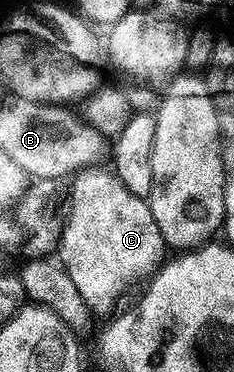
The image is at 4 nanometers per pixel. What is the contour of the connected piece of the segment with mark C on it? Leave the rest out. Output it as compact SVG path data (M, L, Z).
M99 168L81 169L70 178L67 222L59 237L57 252L78 294L95 315L110 314L116 308L115 300L134 281L150 278L165 260L163 236L157 231L153 211L146 200L133 195L110 168Z

